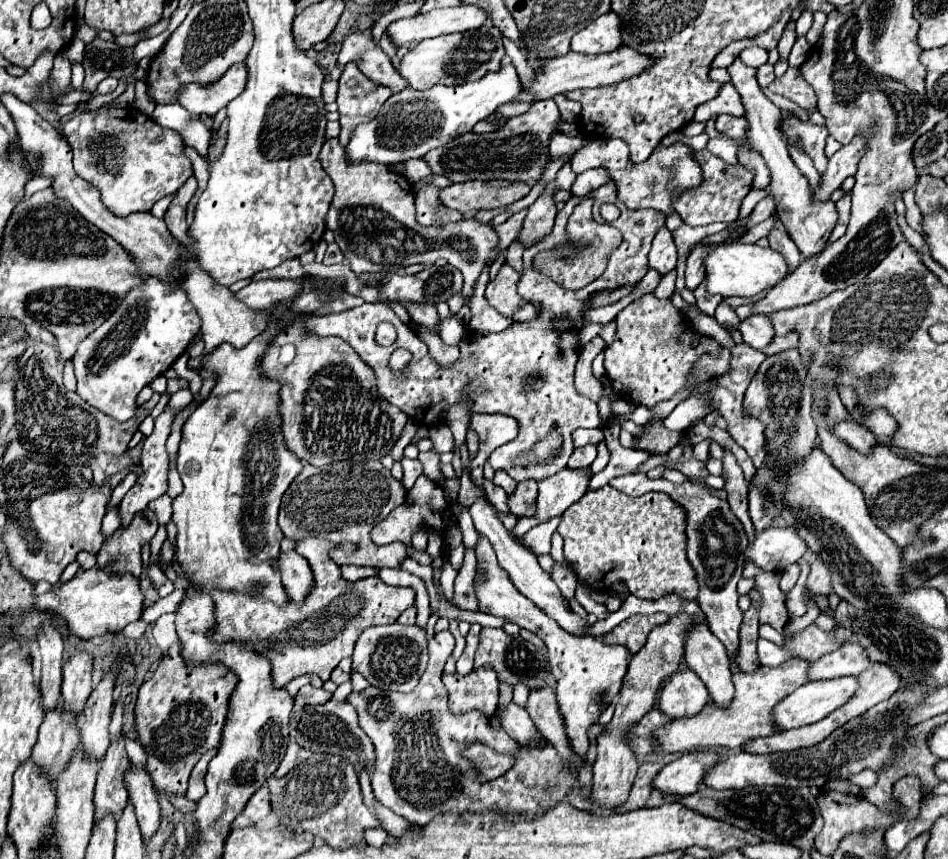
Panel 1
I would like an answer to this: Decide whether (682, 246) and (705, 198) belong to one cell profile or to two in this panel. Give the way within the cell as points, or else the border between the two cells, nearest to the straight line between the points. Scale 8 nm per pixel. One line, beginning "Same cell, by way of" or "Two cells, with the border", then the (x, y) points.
Two cells, with the border (683, 223), (686, 225), (690, 225), (692, 227), (707, 226), (717, 222), (726, 222), (730, 224)

